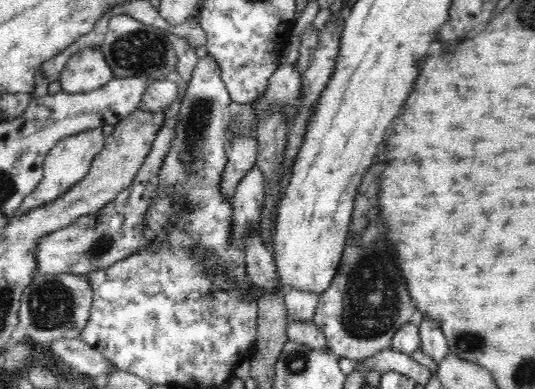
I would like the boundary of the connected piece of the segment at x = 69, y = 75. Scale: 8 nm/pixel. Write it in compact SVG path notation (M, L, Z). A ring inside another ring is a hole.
M88 50L80 52L78 56L70 56L62 70L60 86L66 94L84 94L106 86L114 78L116 76L102 56L102 50Z

